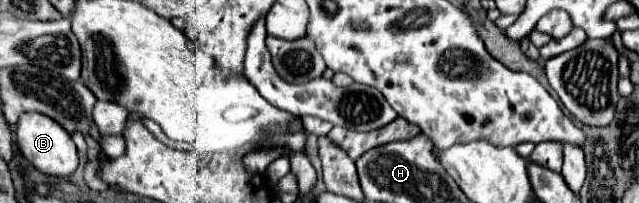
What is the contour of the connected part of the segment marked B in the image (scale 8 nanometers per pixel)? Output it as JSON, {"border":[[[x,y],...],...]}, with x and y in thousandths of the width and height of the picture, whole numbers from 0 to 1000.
{"border":[[[41,557],[31,576],[25,616],[25,675],[31,754],[44,803],[50,803],[59,842],[78,862],[78,872],[110,872],[122,823],[122,744],[106,655],[88,616],[78,576],[69,576],[66,557]]]}

